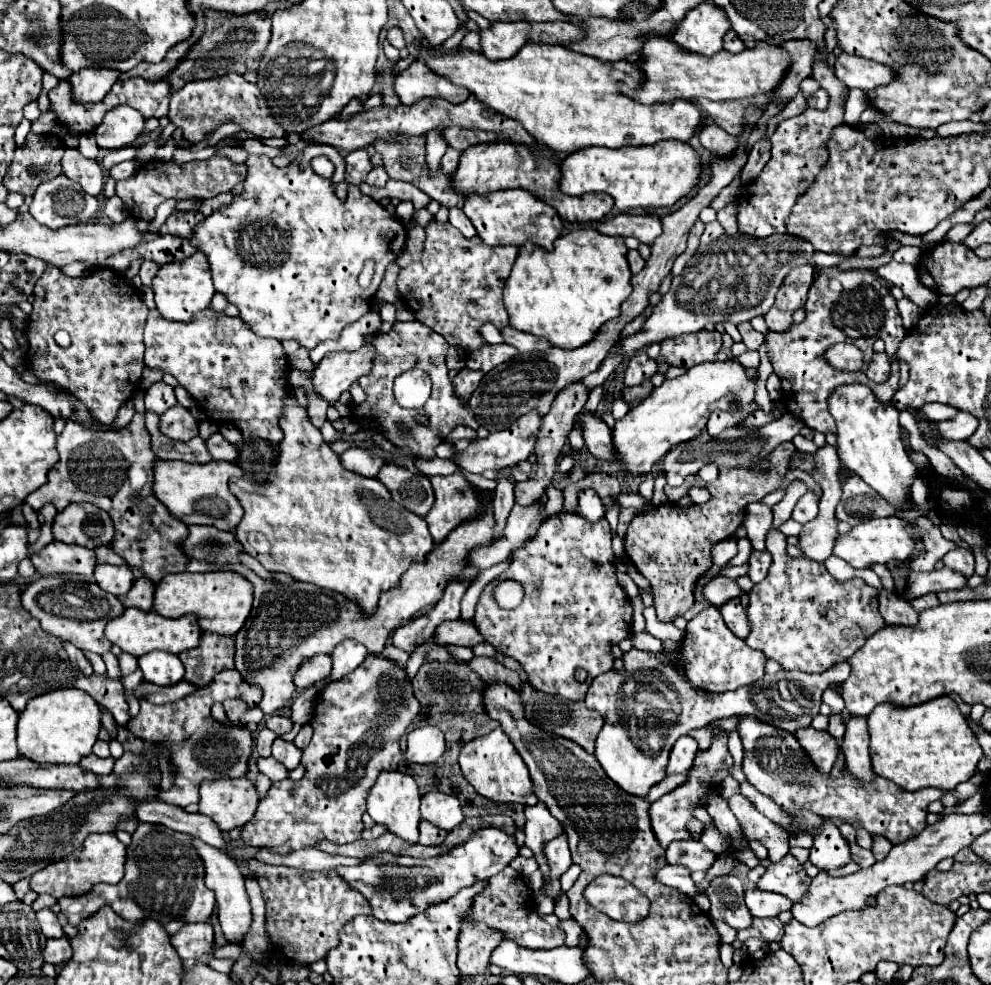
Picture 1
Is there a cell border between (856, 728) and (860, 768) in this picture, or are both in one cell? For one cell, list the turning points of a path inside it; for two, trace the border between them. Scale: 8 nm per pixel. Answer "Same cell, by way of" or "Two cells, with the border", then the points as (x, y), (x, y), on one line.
Same cell, by way of (852, 754)

